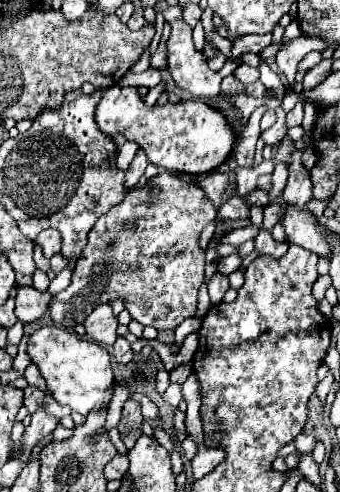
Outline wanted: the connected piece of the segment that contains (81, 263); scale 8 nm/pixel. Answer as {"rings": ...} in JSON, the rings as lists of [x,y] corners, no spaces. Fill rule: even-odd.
{"rings":[[[164,171],[146,181],[144,187],[128,191],[126,199],[104,213],[88,233],[88,245],[76,261],[72,283],[60,291],[50,303],[50,315],[56,325],[72,329],[82,323],[88,313],[100,303],[122,299],[132,319],[142,325],[152,325],[158,331],[176,329],[186,317],[196,315],[198,289],[204,281],[206,251],[200,247],[202,229],[216,219],[216,209],[206,193],[192,181],[180,179],[176,173]]]}

